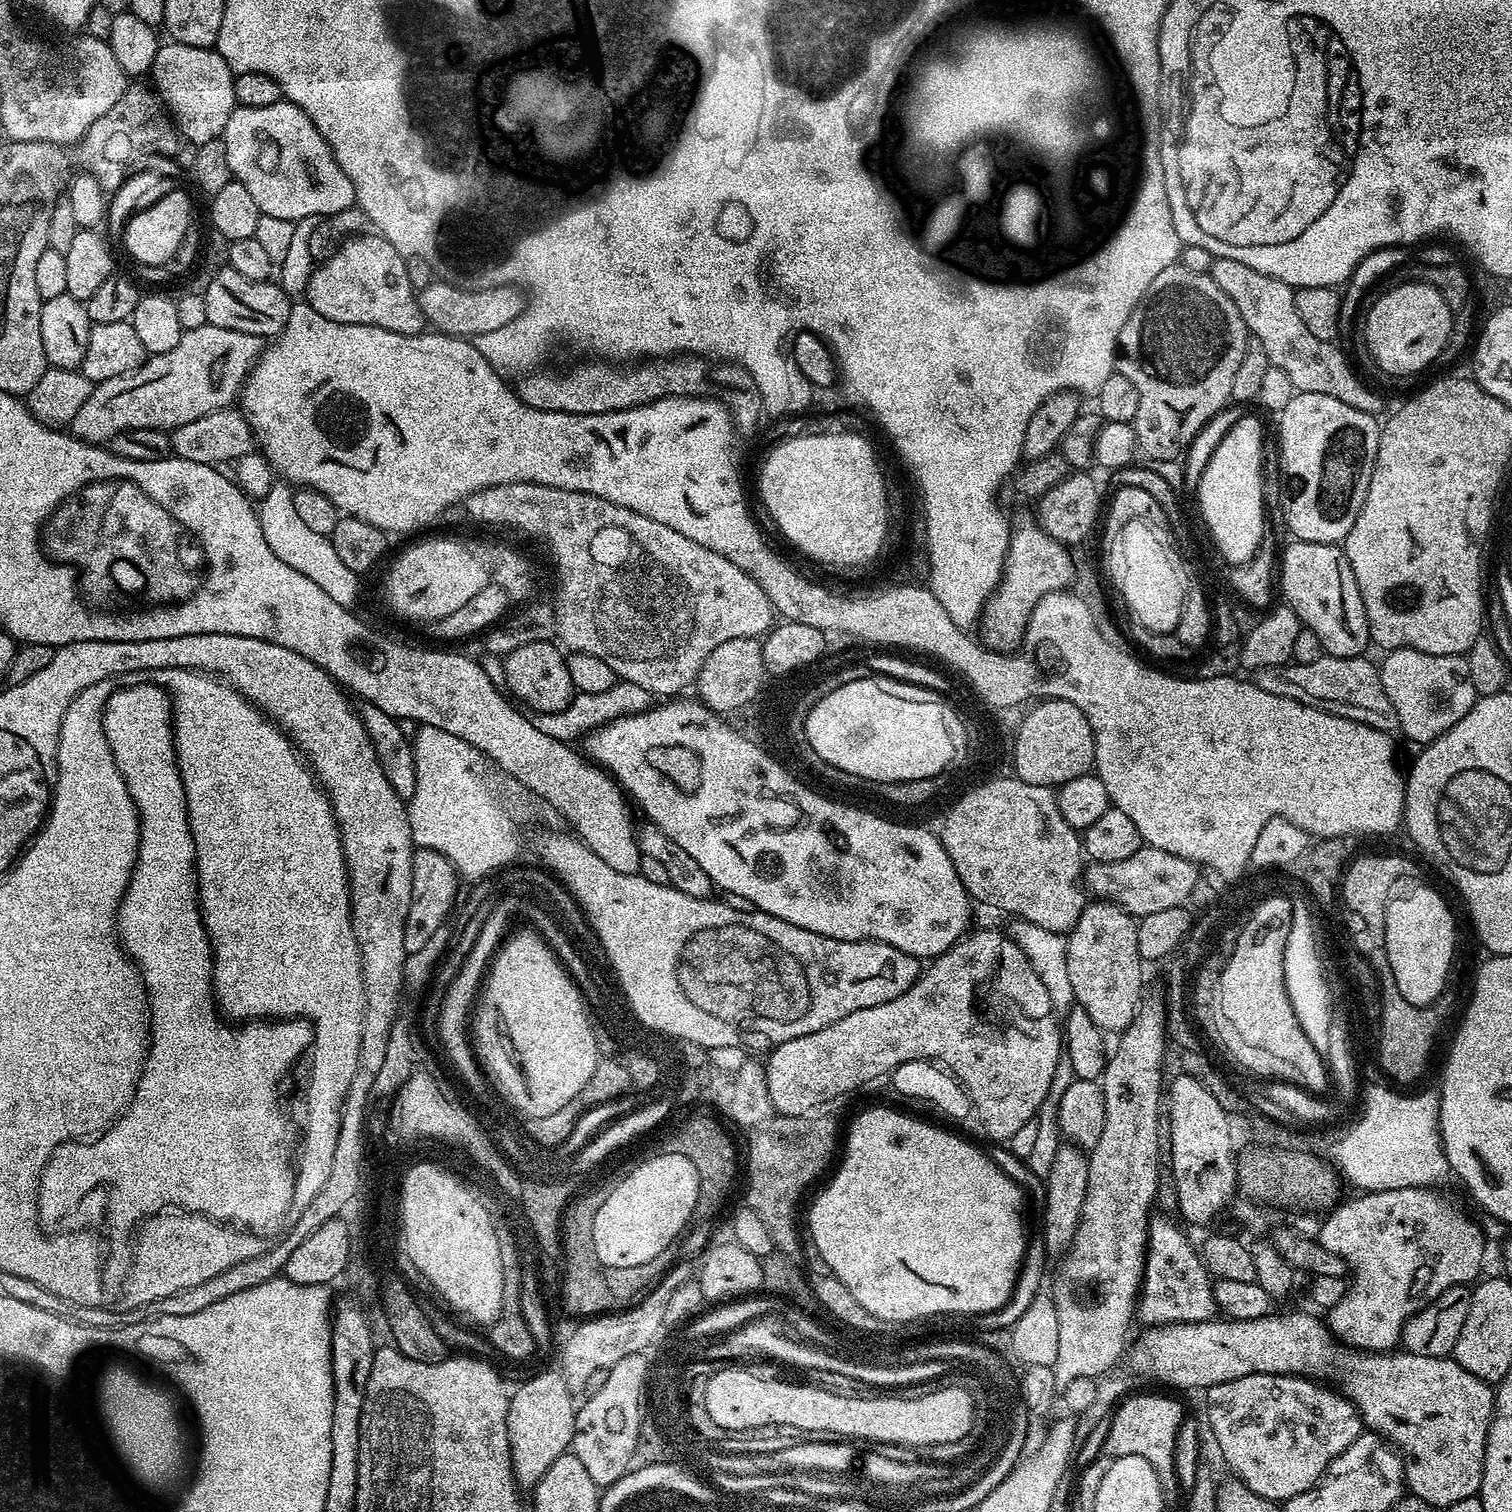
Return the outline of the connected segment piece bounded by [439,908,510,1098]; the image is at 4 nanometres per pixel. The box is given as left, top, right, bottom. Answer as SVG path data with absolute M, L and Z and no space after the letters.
M508 909L496 911L494 916L486 918L474 942L473 948L468 951L466 962L462 962L450 986L444 995L444 1001L440 1004L440 1042L439 1047L444 1048L446 1055L452 1059L452 1068L460 1075L460 1080L479 1098L487 1097L488 1086L484 1080L485 1073L482 1071L473 1045L470 1043L470 1013L474 1008L474 1001L478 996L478 989L486 976L486 969L493 959L494 953L501 947L506 933L509 931L510 917Z

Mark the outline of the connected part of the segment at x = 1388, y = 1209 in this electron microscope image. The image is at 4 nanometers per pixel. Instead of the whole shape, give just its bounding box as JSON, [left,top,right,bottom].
[1318,1188,1484,1353]

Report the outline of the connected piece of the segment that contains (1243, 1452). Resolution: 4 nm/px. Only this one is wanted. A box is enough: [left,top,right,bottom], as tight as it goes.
[1206,1374,1362,1502]

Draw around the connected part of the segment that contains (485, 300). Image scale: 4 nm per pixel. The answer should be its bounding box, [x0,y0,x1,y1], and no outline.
[418,282,526,338]

